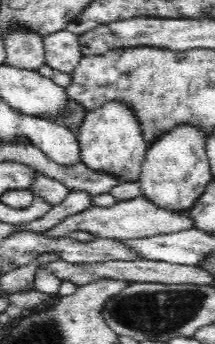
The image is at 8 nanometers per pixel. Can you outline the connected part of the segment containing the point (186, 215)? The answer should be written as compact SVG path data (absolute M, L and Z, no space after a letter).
M144 195L132 200L116 201L109 207L100 207L94 204L78 214L71 214L43 232L49 238L68 238L74 230L88 231L100 238L120 239L148 238L161 234L172 234L194 227L190 211L172 211L164 209L150 201Z

